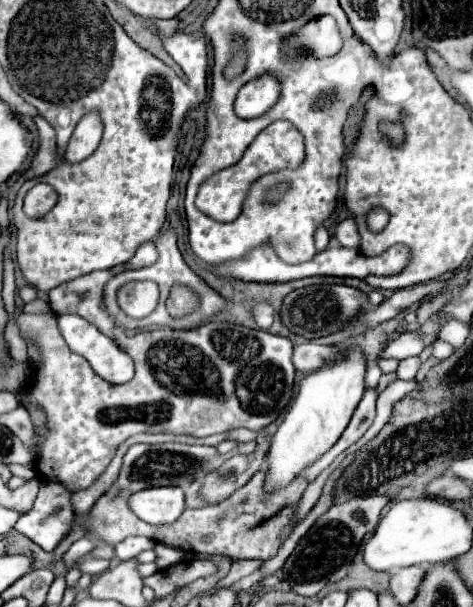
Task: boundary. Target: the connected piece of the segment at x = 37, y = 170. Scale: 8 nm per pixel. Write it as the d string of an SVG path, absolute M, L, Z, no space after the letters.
M36 115L34 123L38 127L38 151L30 163L30 167L24 171L26 179L34 179L38 175L48 173L56 165L56 151L54 151L54 129L46 123L44 117Z

